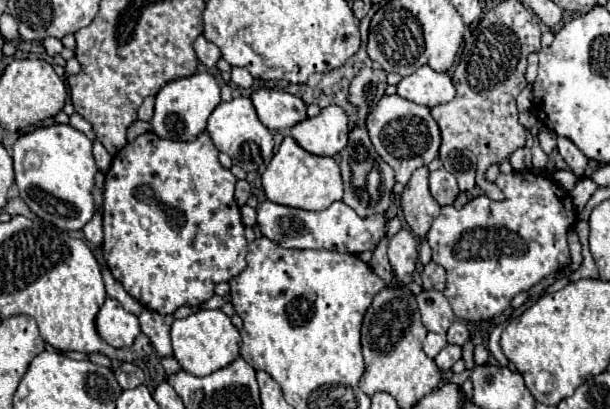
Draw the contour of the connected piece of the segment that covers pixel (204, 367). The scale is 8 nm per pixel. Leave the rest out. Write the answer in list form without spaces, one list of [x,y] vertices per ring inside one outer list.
[[[198,310],[188,318],[174,320],[170,338],[172,338],[174,358],[180,362],[180,366],[186,372],[194,376],[212,374],[214,370],[220,370],[238,358],[240,332],[234,328],[230,318],[222,310]]]

